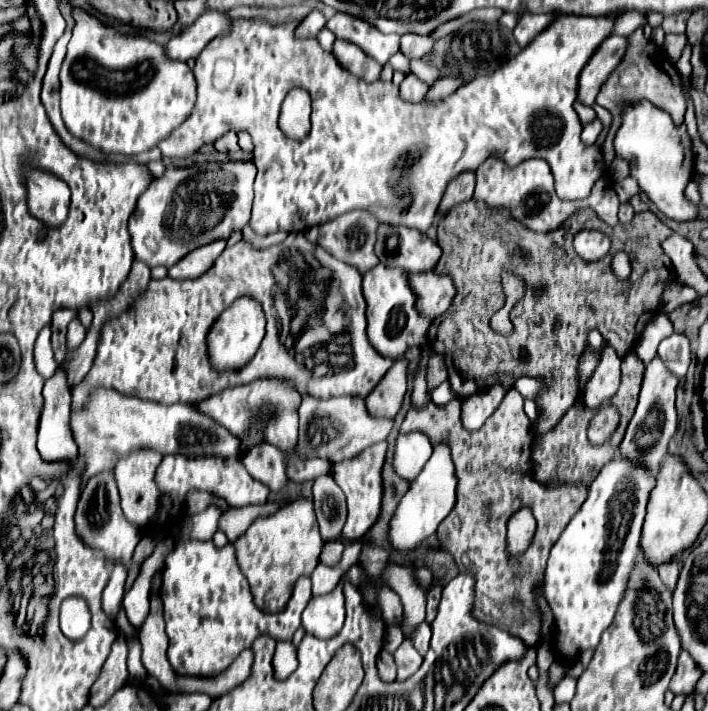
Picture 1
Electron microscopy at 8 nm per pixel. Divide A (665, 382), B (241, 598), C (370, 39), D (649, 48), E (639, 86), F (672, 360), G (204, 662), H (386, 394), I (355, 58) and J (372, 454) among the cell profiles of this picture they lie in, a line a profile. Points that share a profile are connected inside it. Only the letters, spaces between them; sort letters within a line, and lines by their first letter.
A
B G
C
D E
F
H
I
J

